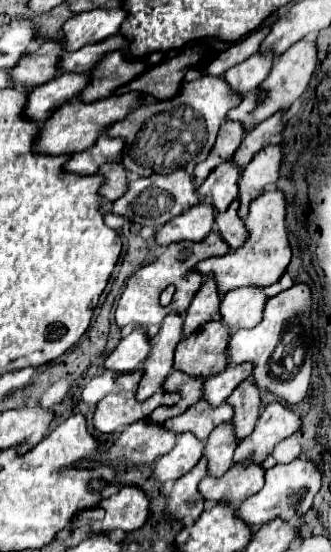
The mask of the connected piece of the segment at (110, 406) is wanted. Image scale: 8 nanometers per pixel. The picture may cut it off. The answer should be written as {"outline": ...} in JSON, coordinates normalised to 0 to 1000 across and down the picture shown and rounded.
{"outline":[[[411,668],[399,679],[363,679],[356,694],[375,701],[369,712],[332,708],[290,737],[284,774],[302,784],[344,784],[363,774],[387,774],[393,766],[447,755],[483,734],[526,734],[544,723],[544,712],[526,708],[477,708],[441,726],[411,723],[411,701],[423,694],[429,672]]]}

